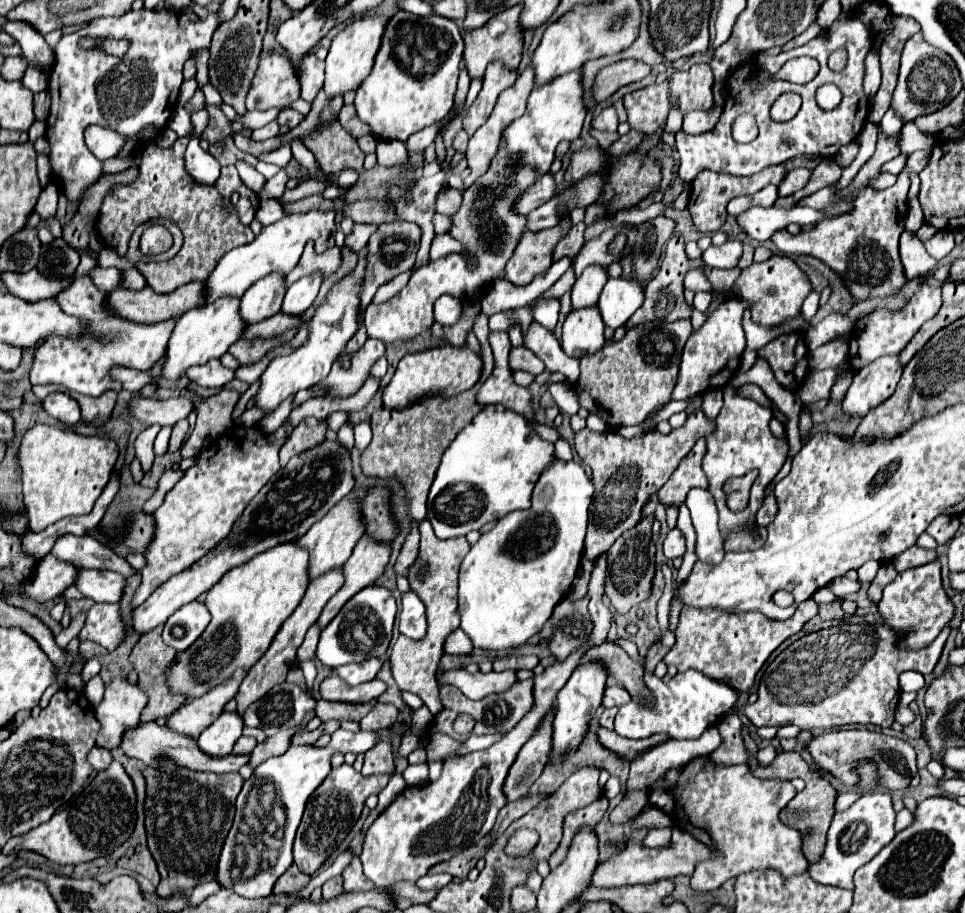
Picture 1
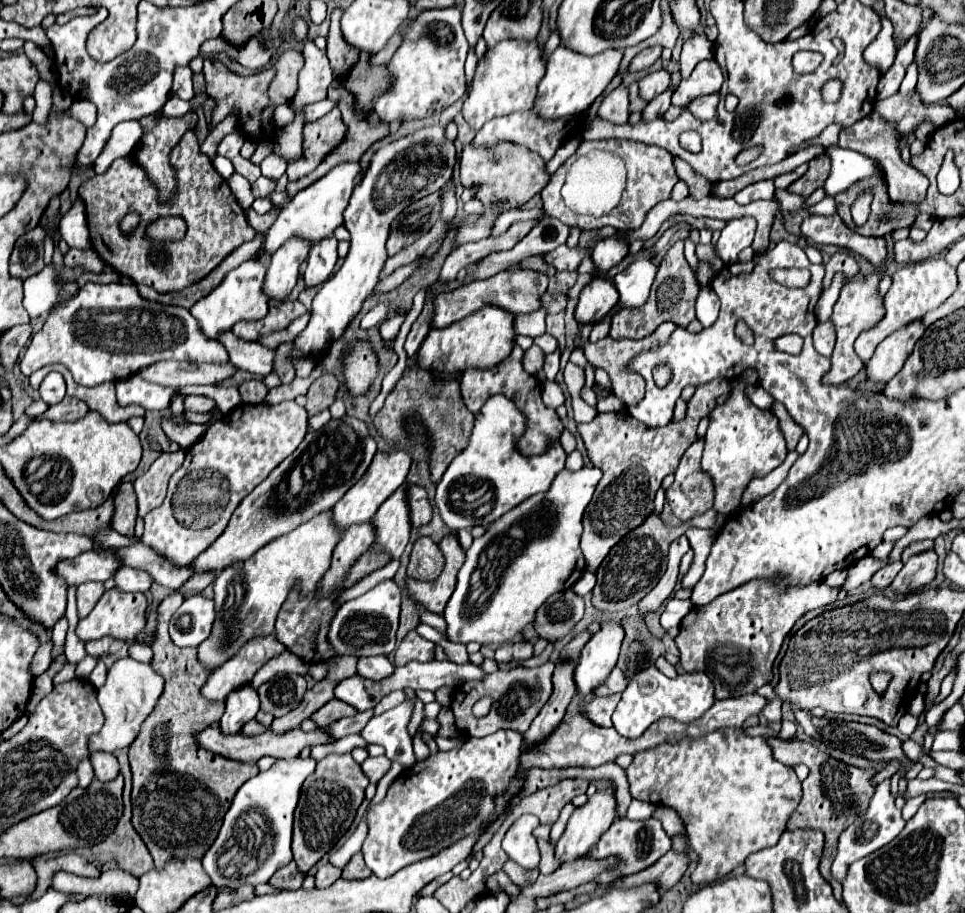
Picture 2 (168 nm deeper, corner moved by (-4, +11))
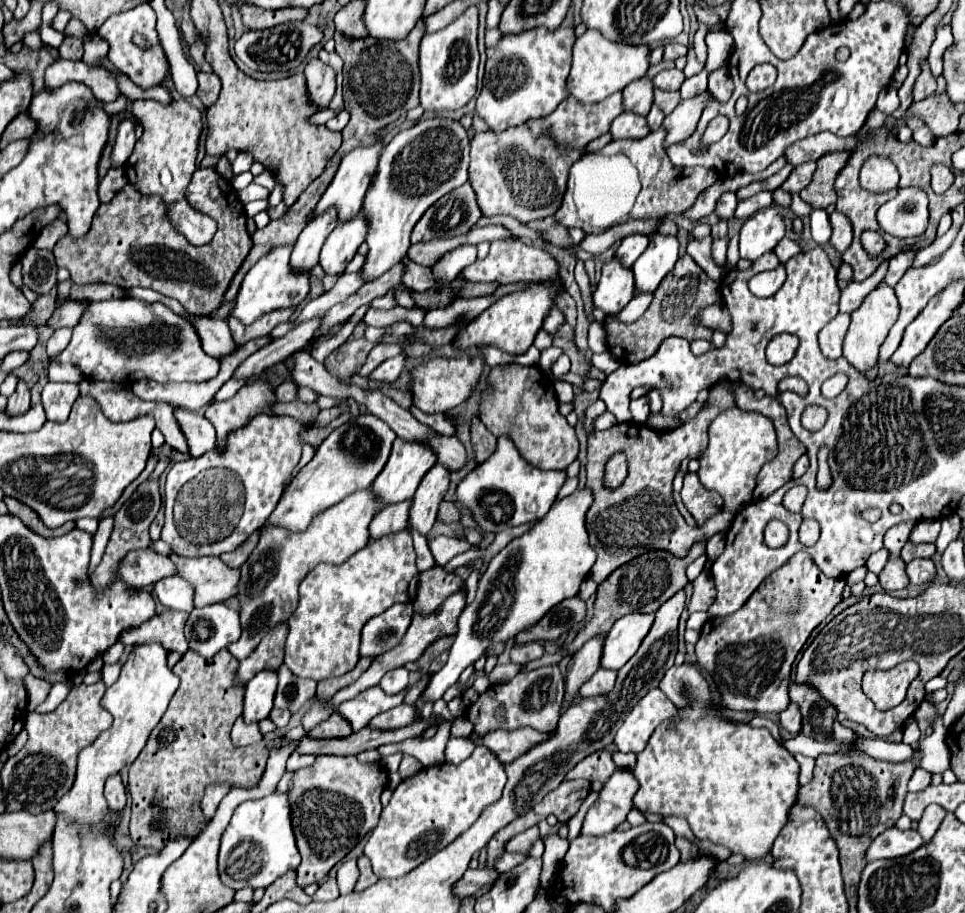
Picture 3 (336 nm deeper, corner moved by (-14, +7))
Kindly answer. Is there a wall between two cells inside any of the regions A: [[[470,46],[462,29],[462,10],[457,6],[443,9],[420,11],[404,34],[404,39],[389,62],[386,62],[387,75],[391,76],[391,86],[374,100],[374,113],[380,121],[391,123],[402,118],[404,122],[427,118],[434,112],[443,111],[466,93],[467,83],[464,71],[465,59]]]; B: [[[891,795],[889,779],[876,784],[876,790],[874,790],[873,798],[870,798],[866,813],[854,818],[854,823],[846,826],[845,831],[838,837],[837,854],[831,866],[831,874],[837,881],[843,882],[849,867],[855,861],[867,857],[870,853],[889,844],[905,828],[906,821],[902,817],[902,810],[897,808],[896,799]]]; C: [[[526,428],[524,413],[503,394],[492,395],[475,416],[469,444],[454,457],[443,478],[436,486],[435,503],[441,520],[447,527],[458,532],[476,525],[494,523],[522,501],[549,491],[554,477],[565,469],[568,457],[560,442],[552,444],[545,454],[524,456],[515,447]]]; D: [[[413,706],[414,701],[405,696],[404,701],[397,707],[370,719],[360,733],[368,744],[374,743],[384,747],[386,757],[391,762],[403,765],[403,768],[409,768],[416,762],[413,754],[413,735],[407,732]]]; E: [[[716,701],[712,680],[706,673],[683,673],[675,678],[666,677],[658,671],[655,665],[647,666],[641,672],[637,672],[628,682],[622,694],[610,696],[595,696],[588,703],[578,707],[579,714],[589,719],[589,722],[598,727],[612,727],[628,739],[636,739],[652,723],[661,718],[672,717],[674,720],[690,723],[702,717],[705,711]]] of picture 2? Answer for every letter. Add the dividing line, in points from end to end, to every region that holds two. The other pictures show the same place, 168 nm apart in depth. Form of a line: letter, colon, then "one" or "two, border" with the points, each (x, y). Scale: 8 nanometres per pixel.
A: one
B: one
C: one
D: one
E: two, border (622, 694), (611, 715), (612, 725)

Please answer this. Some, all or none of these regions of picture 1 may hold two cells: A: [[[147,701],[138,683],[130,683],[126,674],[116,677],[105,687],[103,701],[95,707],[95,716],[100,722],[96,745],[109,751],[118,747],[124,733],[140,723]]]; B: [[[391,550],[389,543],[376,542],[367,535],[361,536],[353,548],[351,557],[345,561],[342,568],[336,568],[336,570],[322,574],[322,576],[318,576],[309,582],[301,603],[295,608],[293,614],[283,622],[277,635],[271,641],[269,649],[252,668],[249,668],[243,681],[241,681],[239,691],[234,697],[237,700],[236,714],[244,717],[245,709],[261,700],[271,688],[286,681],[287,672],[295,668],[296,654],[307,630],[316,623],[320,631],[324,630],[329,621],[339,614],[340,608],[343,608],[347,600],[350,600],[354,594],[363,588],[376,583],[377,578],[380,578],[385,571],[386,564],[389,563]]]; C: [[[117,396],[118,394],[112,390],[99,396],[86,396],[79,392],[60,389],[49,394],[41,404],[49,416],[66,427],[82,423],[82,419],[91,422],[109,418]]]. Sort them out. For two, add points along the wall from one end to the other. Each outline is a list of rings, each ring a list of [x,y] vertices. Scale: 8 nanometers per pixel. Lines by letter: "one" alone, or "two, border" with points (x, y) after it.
A: one
B: two, border (342, 568), (343, 580), (340, 586), (324, 603), (316, 622)
C: two, border (64, 391), (77, 403), (82, 418)

